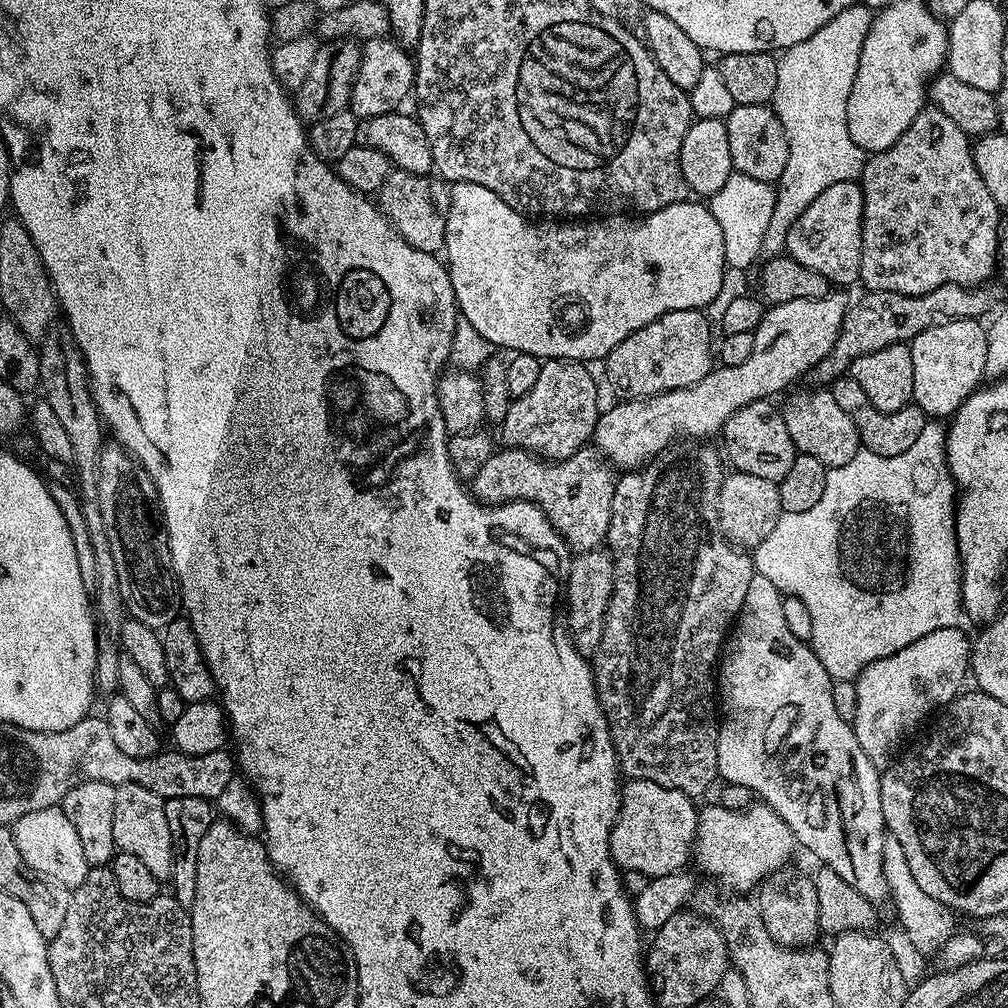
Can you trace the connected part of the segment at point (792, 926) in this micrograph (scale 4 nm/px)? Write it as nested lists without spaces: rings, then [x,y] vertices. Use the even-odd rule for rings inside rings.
[[[792,866],[779,868],[761,880],[754,892],[754,903],[766,926],[766,934],[787,948],[808,948],[821,935],[818,922],[818,890],[815,879],[804,872],[795,872]]]

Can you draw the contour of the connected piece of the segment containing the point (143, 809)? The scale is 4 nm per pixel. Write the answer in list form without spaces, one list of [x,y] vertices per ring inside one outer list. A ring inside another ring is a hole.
[[[121,784],[114,798],[114,842],[117,849],[142,861],[154,878],[164,882],[172,874],[172,843],[170,826],[166,822],[165,800],[146,790],[146,786]]]

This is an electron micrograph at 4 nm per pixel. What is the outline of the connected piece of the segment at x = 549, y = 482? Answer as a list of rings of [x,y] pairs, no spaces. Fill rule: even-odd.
[[[507,446],[493,451],[486,462],[482,462],[482,470],[470,481],[470,491],[481,504],[506,504],[509,500],[529,500],[536,504],[548,515],[548,524],[568,524],[561,530],[560,536],[572,547],[573,553],[589,552],[600,548],[608,539],[610,530],[610,510],[614,506],[614,490],[617,477],[612,476],[614,468],[605,457],[601,456],[595,447],[580,448],[570,458],[561,460],[545,460],[535,452],[528,452],[525,448],[509,448]]]

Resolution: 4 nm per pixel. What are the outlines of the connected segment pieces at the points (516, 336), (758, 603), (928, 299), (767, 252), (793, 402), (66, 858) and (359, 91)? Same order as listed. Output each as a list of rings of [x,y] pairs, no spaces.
[[[455,181],[450,188],[450,214],[446,218],[446,238],[443,255],[450,274],[450,282],[454,286],[456,306],[463,323],[474,326],[492,346],[496,340],[504,348],[512,348],[513,353],[526,352],[531,356],[539,356],[544,360],[579,360],[593,362],[607,357],[617,342],[625,340],[641,324],[654,322],[664,311],[703,309],[704,300],[716,300],[724,288],[724,280],[720,275],[726,272],[724,262],[724,243],[722,230],[718,222],[714,222],[711,207],[685,202],[667,204],[662,210],[649,212],[639,218],[584,218],[579,222],[556,222],[551,228],[548,222],[533,222],[525,213],[515,212],[494,190],[486,190],[486,186],[478,186],[474,182]]]
[[[755,574],[746,589],[746,602],[724,641],[718,661],[718,708],[723,723],[718,728],[719,779],[746,786],[790,826],[797,845],[813,852],[823,867],[834,870],[842,882],[850,882],[862,898],[883,905],[889,899],[882,870],[882,846],[886,829],[880,797],[881,773],[866,758],[851,723],[838,714],[832,693],[833,678],[818,662],[805,641],[794,638],[782,614],[784,596],[770,582]]]
[[[947,284],[938,286],[938,290],[930,290],[917,296],[865,291],[864,297],[849,307],[830,354],[812,369],[811,379],[816,379],[820,386],[831,385],[833,380],[845,375],[851,369],[852,361],[862,354],[870,354],[874,350],[882,350],[895,344],[908,344],[918,334],[922,334],[922,330],[930,330],[930,326],[942,326],[955,320],[984,318],[988,312],[988,303],[992,300],[988,290],[984,286],[963,288],[957,284]]]
[[[858,2],[830,18],[830,22],[810,34],[810,38],[783,49],[779,57],[778,90],[774,90],[770,107],[786,130],[788,157],[786,170],[782,170],[782,178],[775,185],[774,215],[770,217],[770,226],[766,226],[766,234],[762,238],[760,250],[765,257],[778,256],[785,251],[784,243],[786,234],[790,234],[790,226],[794,226],[802,210],[806,210],[822,190],[834,186],[834,182],[859,181],[864,172],[866,153],[854,138],[850,138],[850,130],[846,126],[846,102],[850,98],[850,86],[854,86],[854,74],[858,74],[858,58],[862,58],[862,44],[870,34],[873,15],[873,9],[867,3]]]
[[[793,391],[793,396],[782,404],[786,430],[790,430],[790,438],[799,455],[818,458],[818,462],[822,462],[827,469],[846,466],[846,462],[850,462],[850,458],[861,451],[860,435],[850,414],[846,414],[846,410],[841,410],[838,402],[834,402],[832,391],[816,391],[820,392]]]
[[[63,807],[22,814],[22,818],[18,818],[10,827],[14,843],[22,853],[26,866],[30,866],[37,876],[73,890],[84,881],[90,866],[86,862],[86,854],[82,854],[82,841],[78,838],[70,818],[66,818]]]
[[[387,35],[363,41],[356,81],[352,83],[350,111],[360,120],[395,112],[407,96],[411,97],[416,83],[416,65],[409,49]]]

